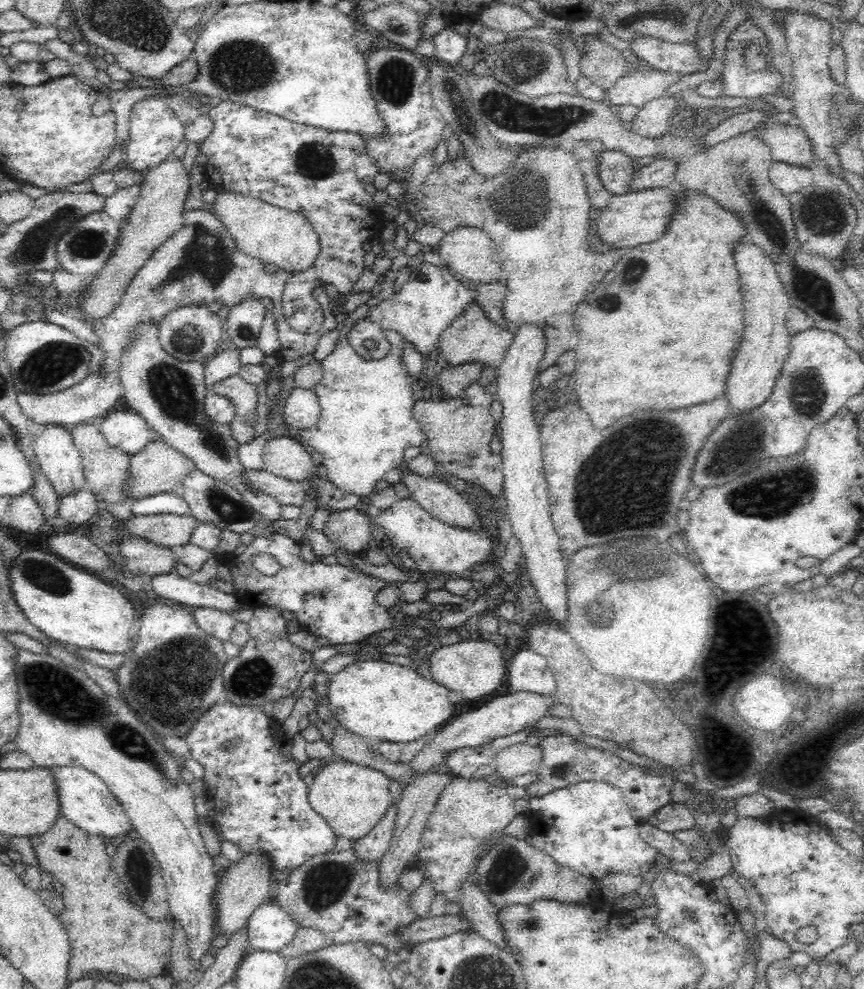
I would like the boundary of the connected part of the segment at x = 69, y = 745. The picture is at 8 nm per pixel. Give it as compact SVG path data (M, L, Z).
M17 649L12 677L18 690L19 729L15 736L16 749L27 754L36 767L77 766L95 772L111 790L115 799L128 815L132 829L146 842L160 863L168 889L168 902L173 918L184 925L190 939L191 964L198 968L199 958L206 954L209 942L217 936L215 928L214 892L219 873L214 859L207 853L196 822L192 800L194 795L180 776L180 766L158 744L152 732L136 718L136 714L116 698L106 698L100 686L94 684L86 670L74 670L64 661L48 655L37 655L29 650Z

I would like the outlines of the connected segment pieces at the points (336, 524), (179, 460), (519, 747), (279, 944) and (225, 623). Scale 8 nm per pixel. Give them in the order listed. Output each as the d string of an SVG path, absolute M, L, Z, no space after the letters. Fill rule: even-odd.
M352 507L329 515L324 534L329 542L338 549L346 549L348 554L359 554L368 547L372 538L371 517L363 507Z
M149 441L149 443L130 460L130 486L128 498L131 500L147 497L153 494L178 491L184 484L190 472L196 472L198 465L188 459L164 441Z
M526 743L510 745L501 750L496 757L496 780L505 782L521 774L534 771L541 763L542 751L538 746Z
M261 904L249 916L245 926L249 951L278 953L292 940L297 928L297 924L278 904Z
M207 606L194 607L190 617L200 631L221 641L229 640L236 624L229 612Z

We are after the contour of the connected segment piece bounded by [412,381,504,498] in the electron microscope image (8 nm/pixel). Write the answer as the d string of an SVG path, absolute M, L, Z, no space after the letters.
M474 381L462 397L442 398L434 395L430 400L415 401L412 408L412 415L425 434L428 452L435 462L442 464L446 472L460 480L468 480L488 490L488 496L492 498L502 490L504 480L501 455L494 456L489 451L489 442L497 425L489 411L493 401L493 397Z

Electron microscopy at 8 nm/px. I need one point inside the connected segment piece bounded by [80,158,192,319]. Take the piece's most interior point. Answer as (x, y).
(158, 213)

